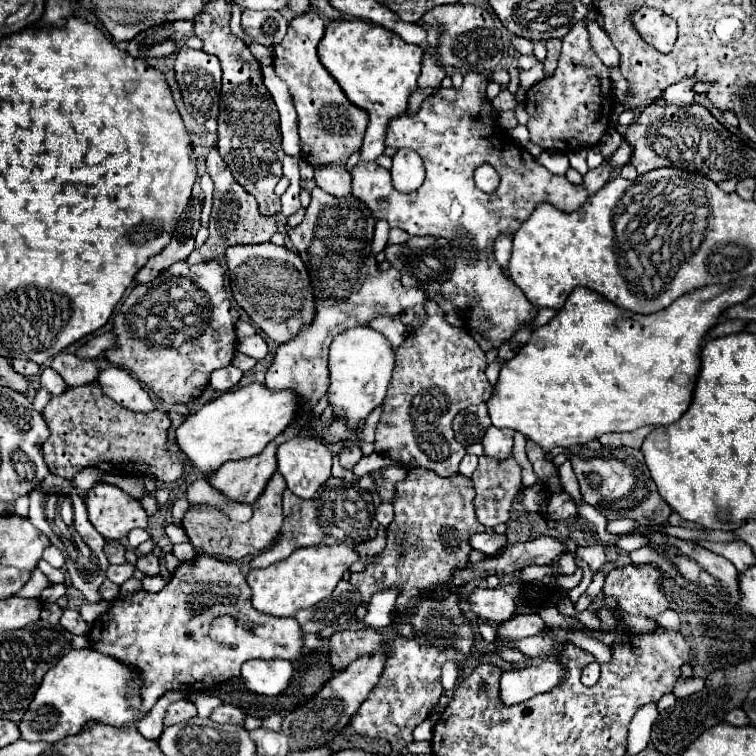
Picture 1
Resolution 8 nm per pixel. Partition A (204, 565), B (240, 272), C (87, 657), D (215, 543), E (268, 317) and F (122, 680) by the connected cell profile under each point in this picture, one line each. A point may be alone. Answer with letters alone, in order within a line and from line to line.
A
B E
C F
D

